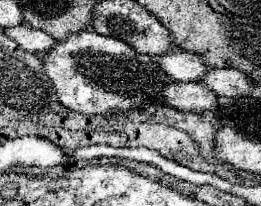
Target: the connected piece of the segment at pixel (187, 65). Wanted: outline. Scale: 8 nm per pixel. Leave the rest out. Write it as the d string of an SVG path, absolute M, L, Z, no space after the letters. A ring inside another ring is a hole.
M184 50L170 52L168 56L160 56L158 64L176 82L200 82L210 70L210 66L204 62L202 56L190 54L190 52L184 52Z

